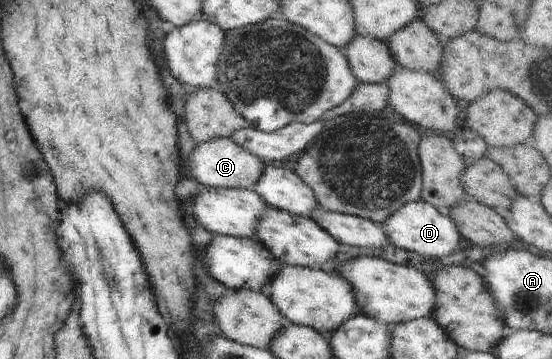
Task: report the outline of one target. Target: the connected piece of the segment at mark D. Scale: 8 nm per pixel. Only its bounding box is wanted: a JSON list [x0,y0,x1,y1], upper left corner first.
[382,200,465,259]

